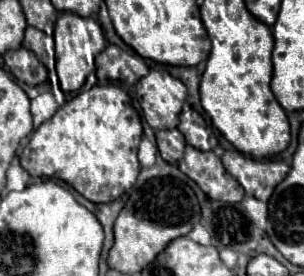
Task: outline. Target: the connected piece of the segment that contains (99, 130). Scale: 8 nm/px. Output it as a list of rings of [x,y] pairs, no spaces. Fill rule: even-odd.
[[[28,27],[24,47],[36,53],[36,57],[48,69],[51,91],[60,109],[52,119],[42,123],[30,137],[30,143],[19,156],[20,164],[30,175],[58,177],[72,185],[80,195],[92,203],[110,203],[130,189],[140,173],[138,145],[142,139],[142,123],[130,97],[116,85],[96,85],[90,91],[82,91],[72,101],[65,103],[55,68],[55,44],[53,36],[40,29]]]

